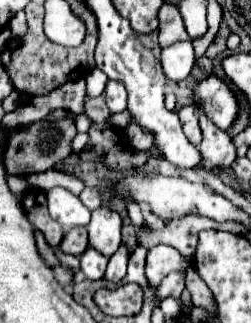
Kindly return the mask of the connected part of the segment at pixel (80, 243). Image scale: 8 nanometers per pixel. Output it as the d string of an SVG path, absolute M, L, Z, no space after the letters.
M70 228L58 246L64 254L80 256L88 248L88 230L86 228Z

